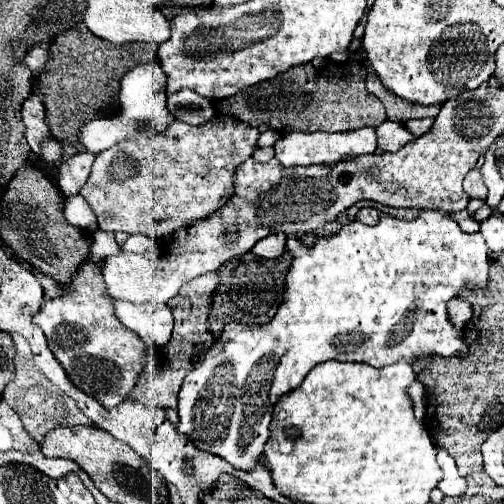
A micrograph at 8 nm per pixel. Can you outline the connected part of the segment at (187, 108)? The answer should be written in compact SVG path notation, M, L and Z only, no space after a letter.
M183 88L181 92L175 92L167 98L167 110L179 118L185 120L191 126L199 126L215 116L215 104L211 100L205 100L203 96L195 94L189 88Z

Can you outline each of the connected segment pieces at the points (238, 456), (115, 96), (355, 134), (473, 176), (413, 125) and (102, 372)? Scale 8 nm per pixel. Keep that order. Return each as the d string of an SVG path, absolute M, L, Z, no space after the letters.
M423 210L423 212L419 212L419 216L415 220L401 220L401 218L395 218L391 214L383 214L381 228L365 226L361 222L349 222L335 236L317 238L313 248L305 248L297 238L291 238L291 240L287 240L287 250L293 254L293 264L291 264L291 270L287 274L283 304L279 306L275 318L269 324L263 324L263 326L247 326L247 324L239 324L239 322L227 324L221 338L213 344L211 350L207 350L203 354L203 358L195 364L193 372L187 374L187 378L183 382L183 388L179 392L179 424L177 424L177 430L181 434L185 434L199 450L203 450L207 454L215 454L215 456L227 460L231 466L235 466L239 470L245 470L245 472L255 470L255 466L263 458L265 444L267 444L269 434L271 434L269 428L271 428L271 418L273 418L275 404L281 400L281 396L285 396L287 392L301 386L301 382L305 380L309 370L315 368L317 364L323 364L327 360L339 360L339 362L371 364L375 368L381 368L381 366L387 366L387 364L395 364L395 362L401 361L408 362L431 354L441 357L465 356L469 352L469 346L463 338L463 332L457 330L453 324L449 324L447 302L451 298L461 296L465 290L487 288L487 276L489 276L489 250L487 250L485 238L479 232L477 234L463 232L457 226L457 222L453 220L453 214L445 212L445 210Z
M83 22L69 28L67 32L61 32L53 40L51 60L49 60L43 76L39 76L39 80L37 80L37 92L43 94L43 104L47 110L47 124L51 126L51 134L59 142L67 142L77 152L83 152L83 146L79 144L79 128L81 128L83 120L91 120L91 116L113 116L119 110L119 104L115 100L119 100L119 82L121 82L123 74L141 62L157 62L159 60L157 50L159 50L159 46L153 42L111 44L103 38L95 38L95 34L91 34Z
M363 126L357 130L349 132L313 132L313 134L303 134L303 132L291 132L287 136L281 136L273 146L275 158L287 168L287 166L311 166L311 164L335 164L339 160L351 158L351 156L361 156L361 154L375 154L377 150L377 136L373 126Z
M475 168L475 170L471 170L467 174L467 194L471 198L479 198L483 202L487 198L487 186L483 182L483 176L481 176L481 170L479 168Z
M421 118L421 120L407 120L405 126L407 126L409 132L415 132L415 136L419 138L419 136L423 136L423 134L427 134L431 130L433 122L435 122L433 118Z
M97 230L93 238L91 256L73 276L67 292L43 302L39 314L33 316L33 324L43 330L49 350L55 354L69 380L109 410L129 396L141 370L147 366L149 350L133 330L125 328L119 318L115 318L113 300L103 292L103 276L97 262L119 254L121 246L115 242L113 232Z

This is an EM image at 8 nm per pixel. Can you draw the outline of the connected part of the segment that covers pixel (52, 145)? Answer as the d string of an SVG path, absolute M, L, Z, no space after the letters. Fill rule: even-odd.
M47 140L43 142L43 156L41 160L45 164L59 164L61 162L61 146L57 140Z

